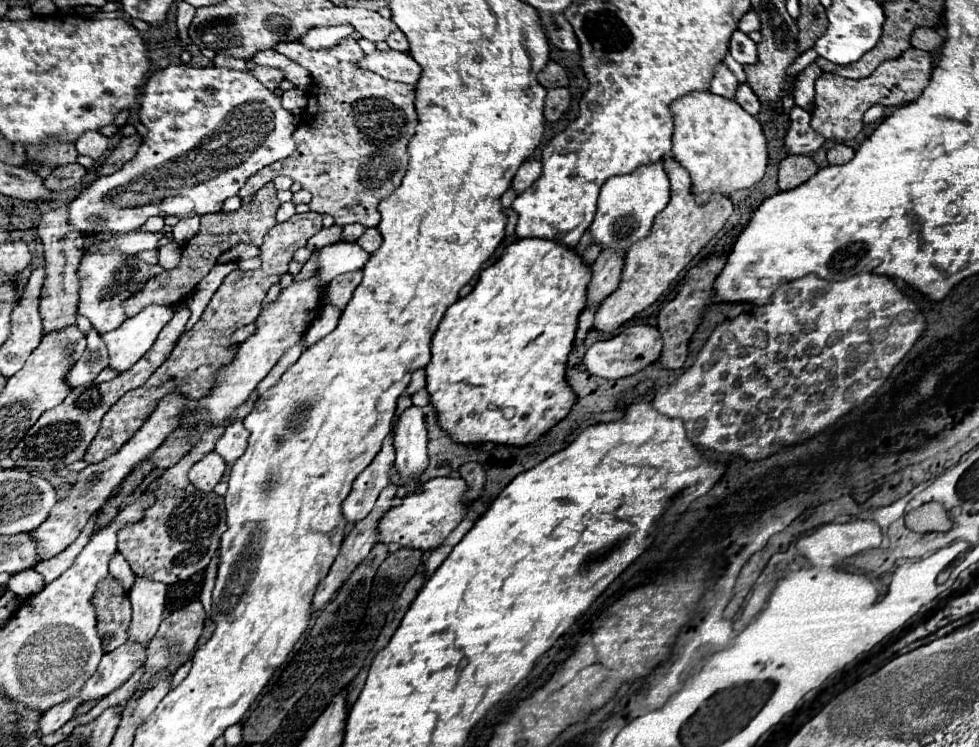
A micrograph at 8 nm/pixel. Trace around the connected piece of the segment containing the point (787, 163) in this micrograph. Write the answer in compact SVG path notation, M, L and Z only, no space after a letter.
M789 155L779 165L779 189L781 191L795 189L803 181L811 179L817 171L819 171L819 167L811 157L807 157L807 155L803 155L803 157Z

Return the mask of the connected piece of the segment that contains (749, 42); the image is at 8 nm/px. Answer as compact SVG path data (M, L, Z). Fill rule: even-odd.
M735 31L733 33L733 37L729 41L729 49L731 49L733 59L737 63L741 63L741 65L753 65L753 63L759 61L757 43L749 35L745 35L741 31Z

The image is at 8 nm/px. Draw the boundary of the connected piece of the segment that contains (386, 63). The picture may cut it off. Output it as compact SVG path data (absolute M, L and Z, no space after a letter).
M377 51L359 61L359 67L379 73L385 79L415 85L423 73L421 65L409 55L399 51Z

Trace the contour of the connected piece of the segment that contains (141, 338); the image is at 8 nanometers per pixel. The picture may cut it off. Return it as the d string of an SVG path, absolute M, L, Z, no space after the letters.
M147 307L135 317L129 317L121 327L103 333L103 341L109 351L109 369L123 373L133 363L137 363L147 349L151 349L151 343L155 341L155 335L169 323L173 317L173 311L169 307Z

